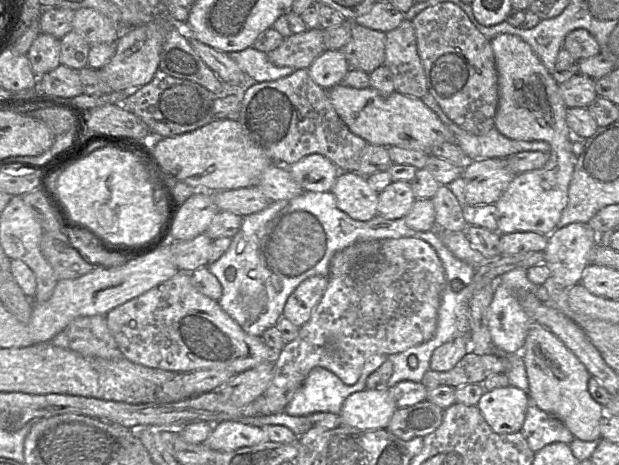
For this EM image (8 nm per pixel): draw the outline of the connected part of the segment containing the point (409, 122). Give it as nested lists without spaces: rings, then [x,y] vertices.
[[[342,83],[328,89],[328,96],[349,130],[369,144],[429,152],[442,143],[454,143],[454,134],[421,98],[397,91],[382,95],[372,87],[357,89]]]

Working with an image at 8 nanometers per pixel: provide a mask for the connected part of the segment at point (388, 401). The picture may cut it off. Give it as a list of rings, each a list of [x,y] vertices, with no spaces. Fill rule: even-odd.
[[[371,390],[351,394],[339,413],[341,424],[361,430],[386,428],[397,406],[389,390]]]

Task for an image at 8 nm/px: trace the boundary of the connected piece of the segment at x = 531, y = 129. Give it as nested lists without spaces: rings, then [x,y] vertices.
[[[499,34],[490,40],[498,75],[498,107],[494,127],[505,137],[519,141],[545,141],[550,147],[549,159],[540,169],[515,175],[506,191],[494,204],[497,209],[498,229],[501,234],[535,232],[550,235],[557,226],[568,203],[568,189],[572,179],[575,159],[572,153],[573,134],[566,121],[567,107],[559,85],[548,72],[530,45],[512,34]]]

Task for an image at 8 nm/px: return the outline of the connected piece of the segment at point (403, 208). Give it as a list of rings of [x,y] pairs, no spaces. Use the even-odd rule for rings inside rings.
[[[393,181],[378,195],[378,215],[389,220],[404,218],[415,201],[409,182]]]

